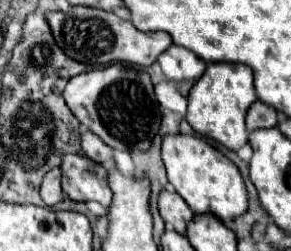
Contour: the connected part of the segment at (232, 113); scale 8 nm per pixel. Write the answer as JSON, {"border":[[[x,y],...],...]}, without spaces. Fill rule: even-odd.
{"border":[[[213,62],[207,66],[205,74],[193,84],[189,92],[189,106],[187,106],[187,122],[191,128],[211,140],[217,140],[229,150],[239,150],[247,142],[247,128],[245,128],[245,114],[249,106],[257,100],[257,92],[253,86],[253,72],[245,64],[221,64]]]}

